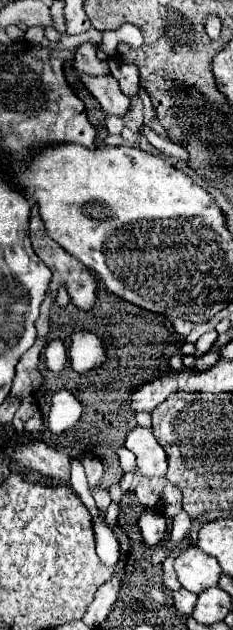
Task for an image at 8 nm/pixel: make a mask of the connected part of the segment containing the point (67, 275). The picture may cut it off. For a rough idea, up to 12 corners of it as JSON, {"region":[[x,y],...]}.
{"region":[[38,213],[30,241],[52,271],[46,303],[64,283],[74,305],[90,309],[96,281],[66,249],[46,235]]}

